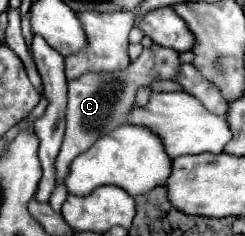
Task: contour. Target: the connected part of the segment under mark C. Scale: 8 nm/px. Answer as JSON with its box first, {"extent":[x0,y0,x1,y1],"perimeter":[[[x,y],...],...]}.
{"extent":[50,46,180,212],"perimeter":[[[162,46],[144,48],[136,62],[130,62],[124,70],[118,72],[86,72],[74,80],[68,80],[68,104],[66,104],[66,134],[62,142],[62,150],[56,158],[56,188],[50,196],[50,204],[56,212],[66,200],[64,178],[70,172],[72,160],[86,152],[100,136],[124,126],[134,108],[134,98],[138,88],[150,88],[154,80],[174,80],[180,72],[180,54],[176,50],[168,50]]]}

